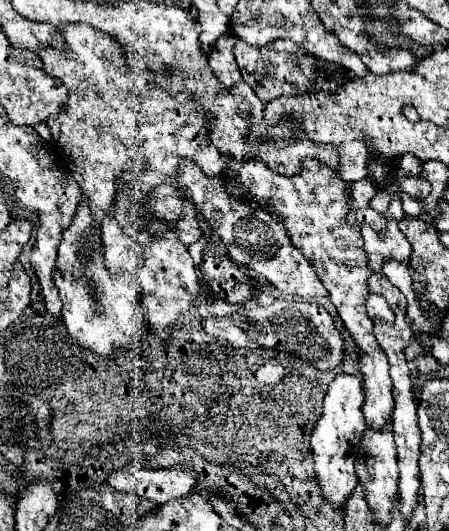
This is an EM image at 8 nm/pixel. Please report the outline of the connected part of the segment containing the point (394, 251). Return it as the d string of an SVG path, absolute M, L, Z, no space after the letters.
M399 195L391 197L391 203L383 213L383 217L385 217L385 227L381 231L375 231L369 225L361 227L365 239L365 251L369 253L369 269L373 269L375 273L381 273L381 265L385 259L389 257L409 259L411 255L411 245L397 227L397 217L405 217Z

